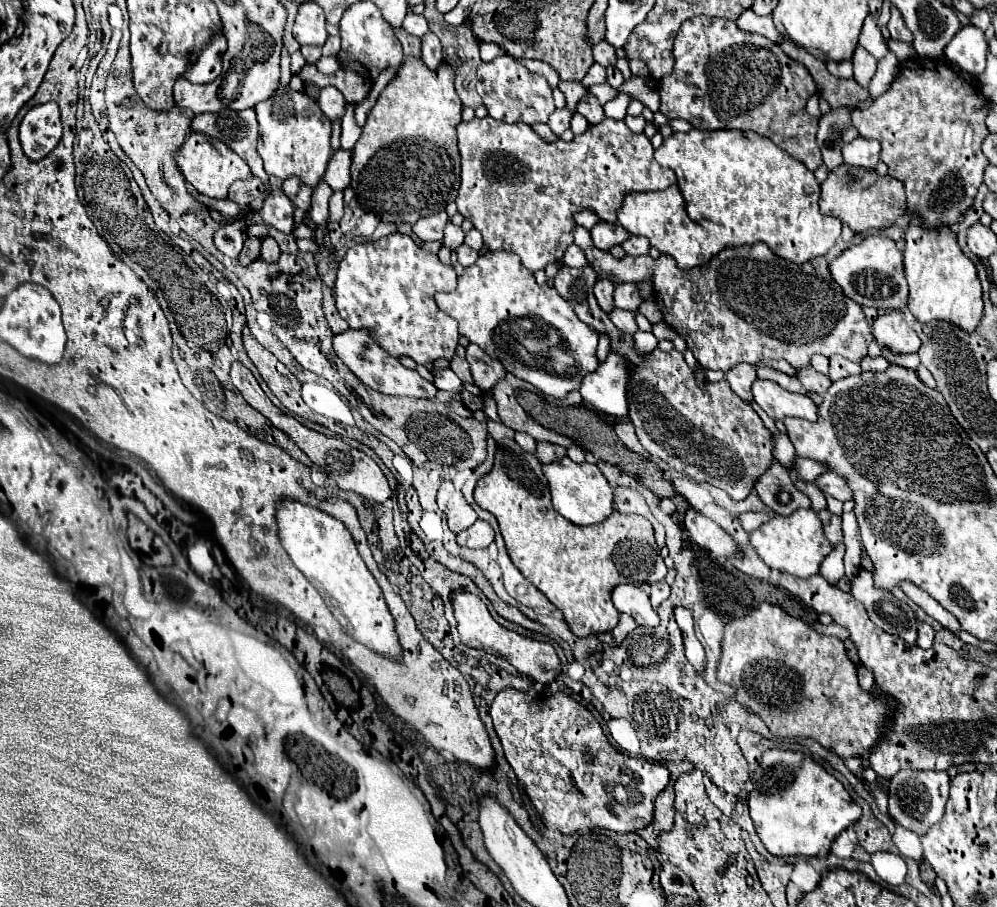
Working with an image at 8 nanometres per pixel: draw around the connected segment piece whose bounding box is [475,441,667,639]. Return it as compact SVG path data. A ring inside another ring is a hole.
M513 441L511 455L517 455L519 459L495 459L491 473L483 475L477 481L477 487L475 487L477 505L495 515L515 567L563 613L565 623L577 637L583 639L589 635L611 631L619 621L619 613L611 603L613 587L617 587L621 581L629 585L641 585L641 583L651 585L655 581L663 581L667 575L667 567L653 539L651 523L645 517L635 513L625 515L625 513L613 511L603 523L587 525L587 527L573 525L551 507L549 487L543 481L541 463L537 461L537 457L533 453L525 455L525 451L515 441Z

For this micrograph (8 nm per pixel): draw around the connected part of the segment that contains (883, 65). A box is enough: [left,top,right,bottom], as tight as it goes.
[869,51,899,99]

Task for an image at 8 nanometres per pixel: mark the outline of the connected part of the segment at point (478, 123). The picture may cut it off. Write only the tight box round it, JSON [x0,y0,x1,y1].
[457,117,677,271]

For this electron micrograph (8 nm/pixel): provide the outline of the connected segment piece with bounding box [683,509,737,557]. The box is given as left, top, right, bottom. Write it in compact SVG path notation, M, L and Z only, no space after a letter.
M689 509L685 513L683 525L689 531L691 539L699 543L699 547L707 549L713 557L733 557L737 553L737 545L733 543L733 539L699 511Z

